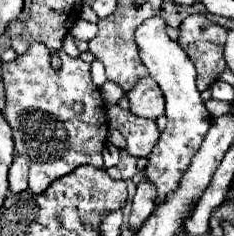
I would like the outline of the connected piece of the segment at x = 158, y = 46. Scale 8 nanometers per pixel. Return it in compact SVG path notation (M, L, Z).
M153 17L151 21L145 21L137 33L137 47L139 57L143 65L149 69L149 75L157 81L165 95L165 115L167 115L167 127L161 133L161 139L157 141L155 149L149 155L149 163L145 169L145 175L149 181L157 187L157 205L163 203L163 199L179 185L179 177L191 163L191 157L203 143L203 137L207 135L207 129L211 127L211 115L203 105L201 93L195 85L195 65L187 57L187 53L167 37L165 21L161 17Z

